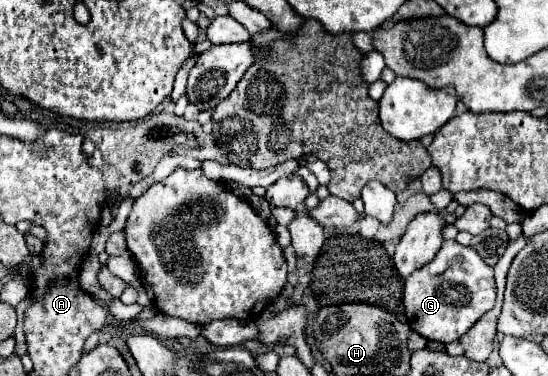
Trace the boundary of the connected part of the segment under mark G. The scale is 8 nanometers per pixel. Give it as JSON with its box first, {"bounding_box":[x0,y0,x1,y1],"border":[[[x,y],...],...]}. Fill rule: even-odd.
{"bounding_box":[404,240,496,344],"border":[[[444,240],[436,256],[414,270],[404,280],[404,308],[408,324],[430,342],[450,344],[468,332],[496,302],[494,268],[488,266],[476,250],[460,246],[456,240]]]}

